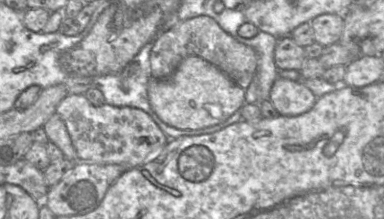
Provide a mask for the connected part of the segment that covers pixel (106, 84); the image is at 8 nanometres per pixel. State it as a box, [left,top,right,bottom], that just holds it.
[92,38,242,139]

